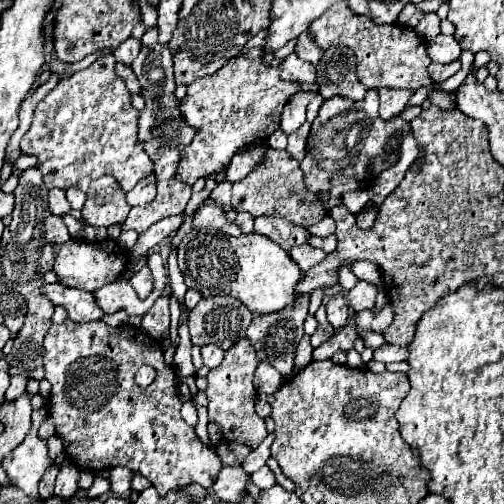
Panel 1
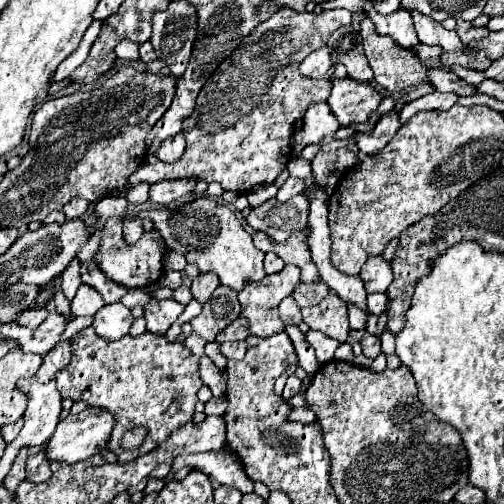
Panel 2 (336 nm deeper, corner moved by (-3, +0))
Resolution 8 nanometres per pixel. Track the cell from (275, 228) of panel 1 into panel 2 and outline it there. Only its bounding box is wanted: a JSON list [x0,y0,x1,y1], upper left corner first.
[277,177,305,201]

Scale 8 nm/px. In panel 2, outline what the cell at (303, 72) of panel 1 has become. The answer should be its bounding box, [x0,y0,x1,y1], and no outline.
[299,47,333,79]

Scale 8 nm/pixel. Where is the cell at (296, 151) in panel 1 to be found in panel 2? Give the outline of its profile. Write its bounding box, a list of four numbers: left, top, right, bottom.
[301,101,339,145]

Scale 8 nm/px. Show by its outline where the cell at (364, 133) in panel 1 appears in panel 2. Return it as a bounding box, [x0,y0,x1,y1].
[327,77,383,127]

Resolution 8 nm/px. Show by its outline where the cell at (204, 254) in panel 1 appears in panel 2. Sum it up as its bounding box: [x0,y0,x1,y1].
[122,197,265,291]

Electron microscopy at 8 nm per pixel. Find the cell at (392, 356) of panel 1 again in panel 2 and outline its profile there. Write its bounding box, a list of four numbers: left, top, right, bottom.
[361,333,381,359]

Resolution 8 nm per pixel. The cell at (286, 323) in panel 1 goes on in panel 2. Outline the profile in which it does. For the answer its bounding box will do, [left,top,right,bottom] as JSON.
[279,297,301,325]

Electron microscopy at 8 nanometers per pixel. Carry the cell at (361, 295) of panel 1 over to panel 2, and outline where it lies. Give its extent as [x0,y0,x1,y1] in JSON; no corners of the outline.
[359,255,393,293]

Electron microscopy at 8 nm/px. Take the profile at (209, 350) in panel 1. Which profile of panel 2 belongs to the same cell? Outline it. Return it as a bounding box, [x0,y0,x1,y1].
[221,341,247,359]

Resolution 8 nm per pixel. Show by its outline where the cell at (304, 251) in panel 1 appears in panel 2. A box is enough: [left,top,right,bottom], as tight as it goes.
[265,253,283,275]

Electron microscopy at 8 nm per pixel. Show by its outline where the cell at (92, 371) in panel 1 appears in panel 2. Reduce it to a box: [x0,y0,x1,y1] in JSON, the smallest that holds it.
[57,327,203,461]

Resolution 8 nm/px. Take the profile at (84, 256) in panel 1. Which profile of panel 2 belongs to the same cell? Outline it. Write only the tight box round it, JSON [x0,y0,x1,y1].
[95,217,167,289]

